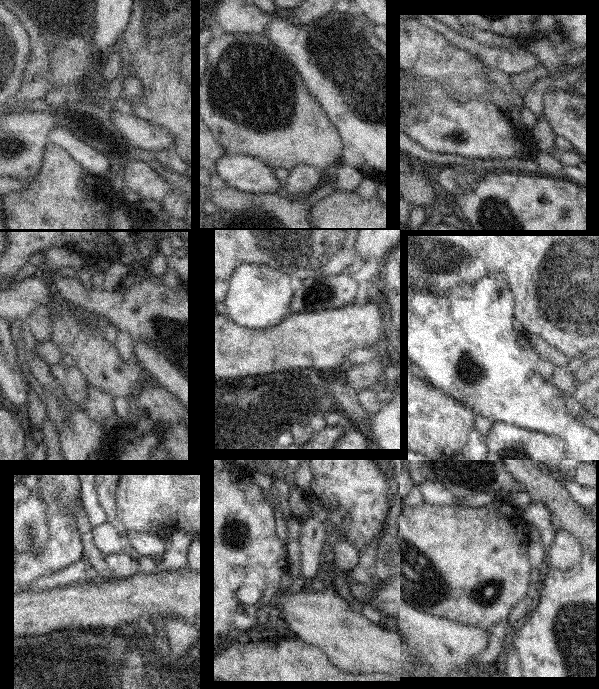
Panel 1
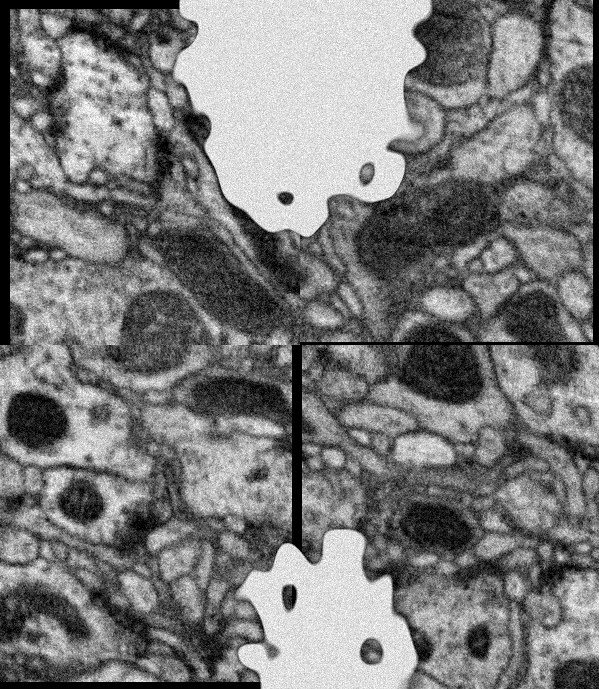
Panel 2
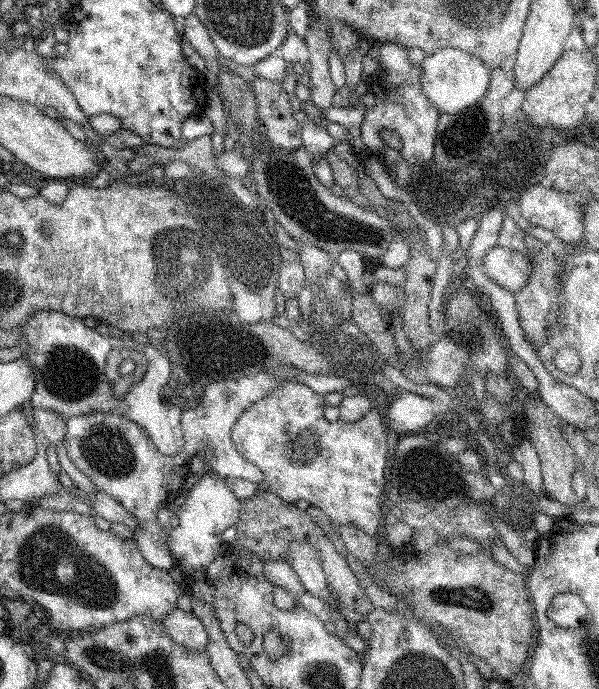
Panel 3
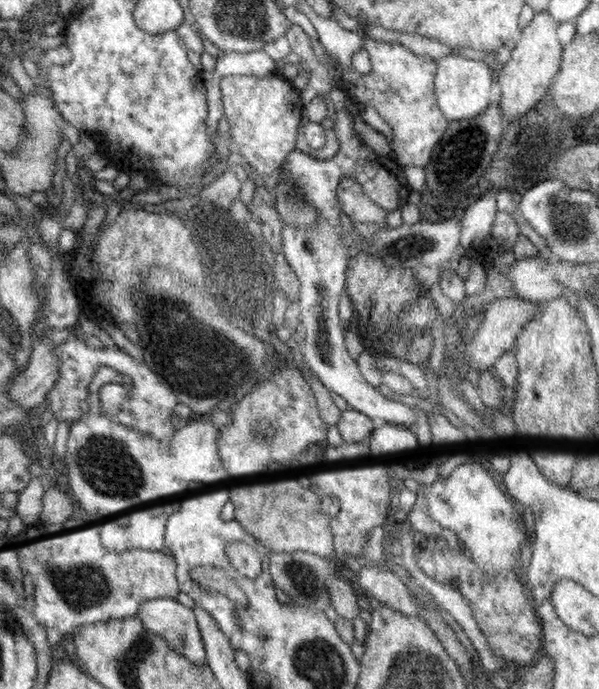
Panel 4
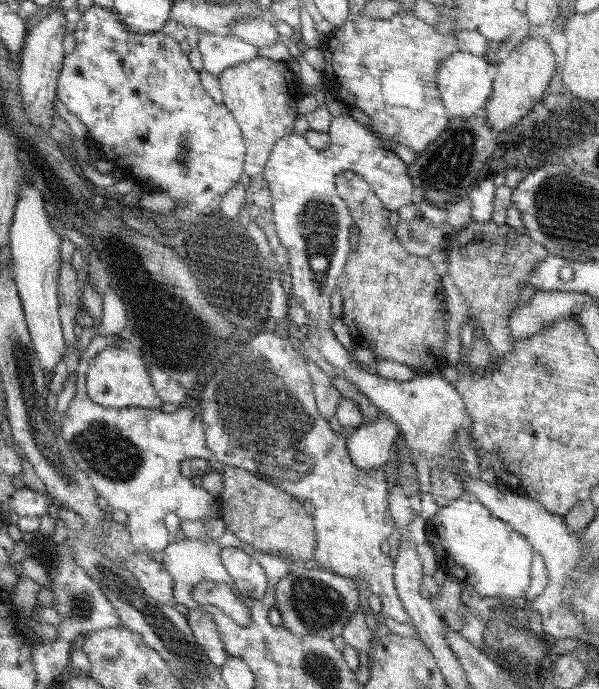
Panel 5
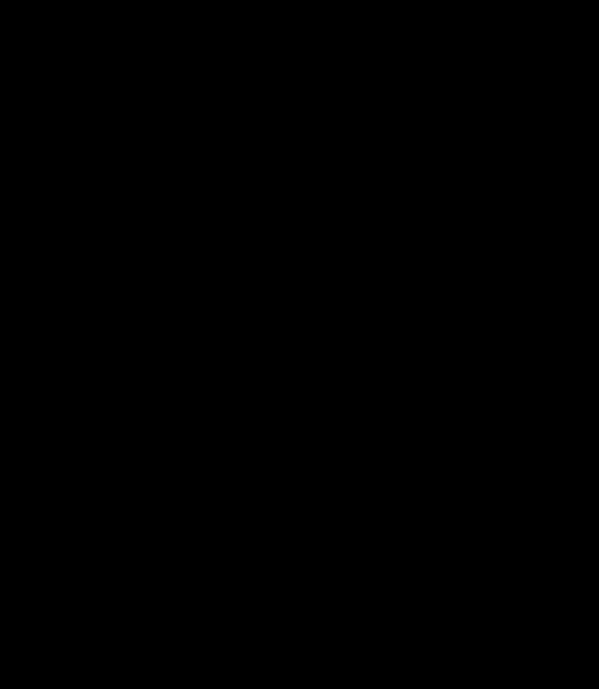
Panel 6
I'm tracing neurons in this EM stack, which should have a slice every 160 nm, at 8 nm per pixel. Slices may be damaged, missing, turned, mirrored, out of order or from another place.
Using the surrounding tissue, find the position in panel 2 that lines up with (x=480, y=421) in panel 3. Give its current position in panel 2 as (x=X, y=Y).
(x=462, y=466)

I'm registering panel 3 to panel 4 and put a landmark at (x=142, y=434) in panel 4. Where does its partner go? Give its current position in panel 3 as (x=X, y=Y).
(x=140, y=418)

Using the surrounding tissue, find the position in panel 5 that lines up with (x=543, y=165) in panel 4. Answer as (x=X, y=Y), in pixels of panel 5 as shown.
(x=542, y=161)

